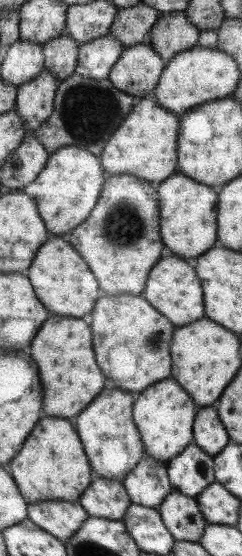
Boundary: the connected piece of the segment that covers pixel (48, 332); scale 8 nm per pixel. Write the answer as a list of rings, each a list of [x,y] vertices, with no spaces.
[[[50,314],[30,344],[30,358],[36,364],[40,376],[44,416],[62,419],[76,416],[104,386],[104,376],[98,370],[92,354],[90,330],[82,320]]]

